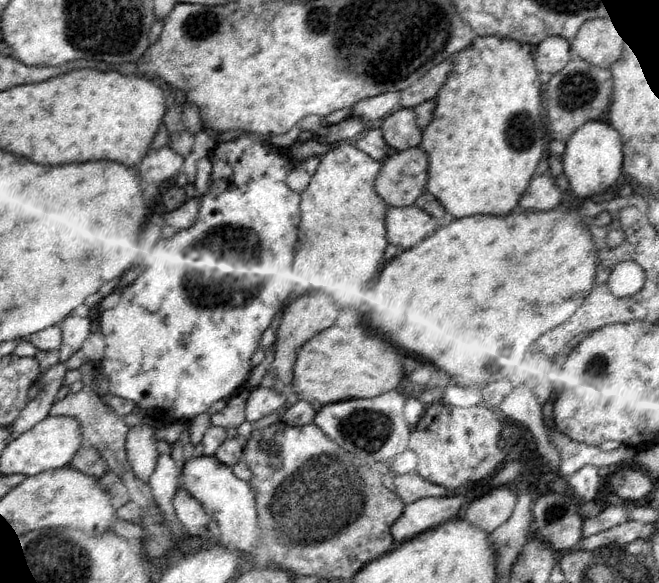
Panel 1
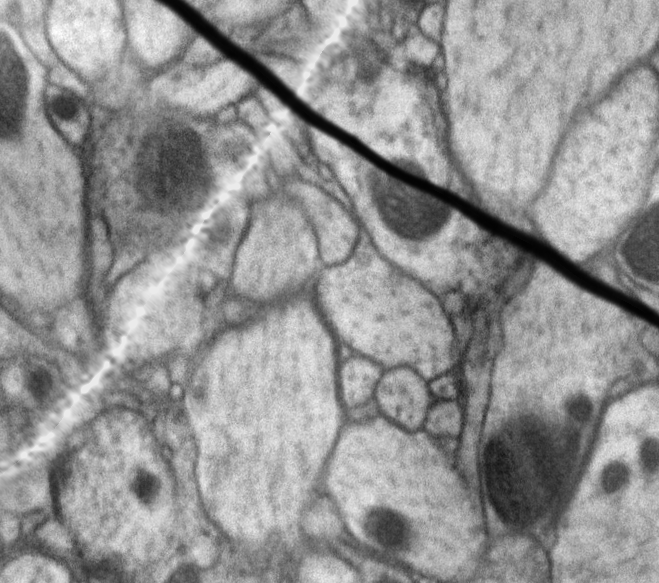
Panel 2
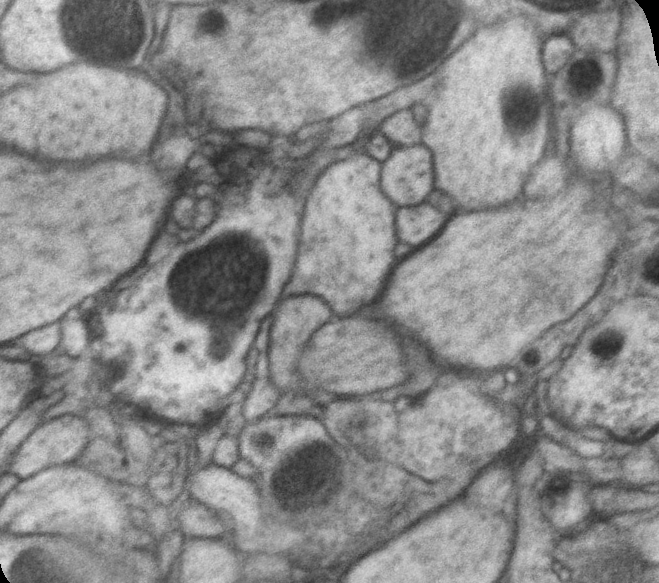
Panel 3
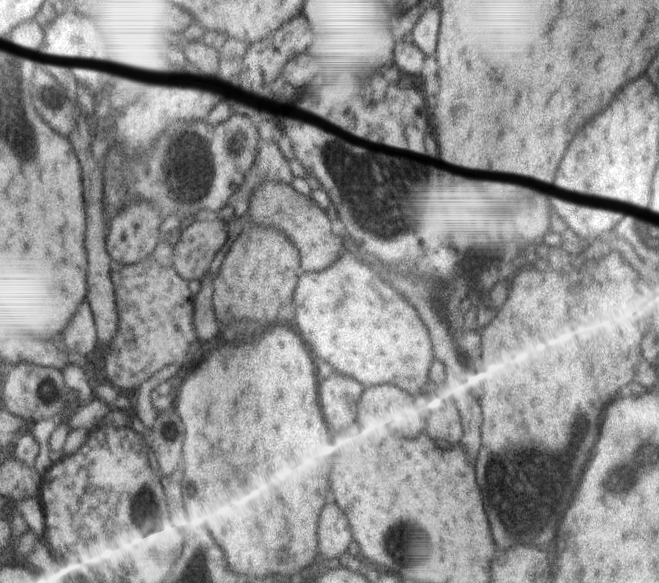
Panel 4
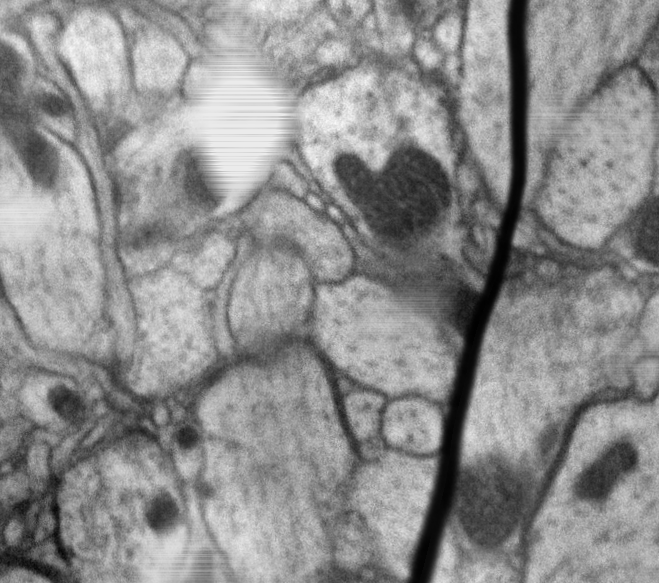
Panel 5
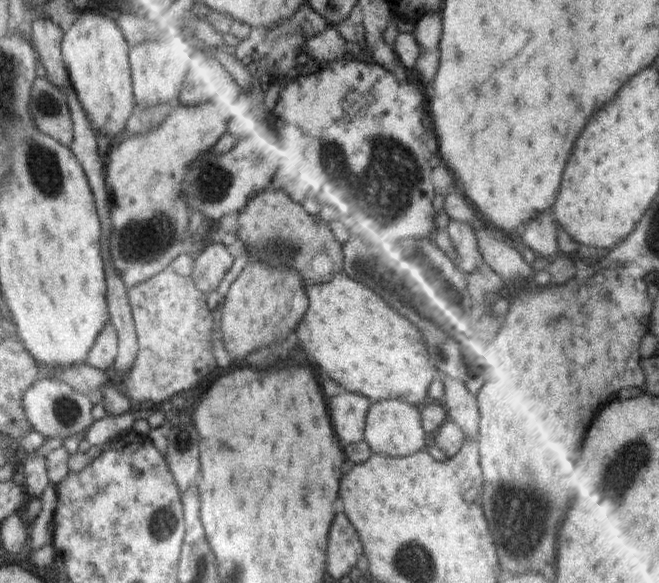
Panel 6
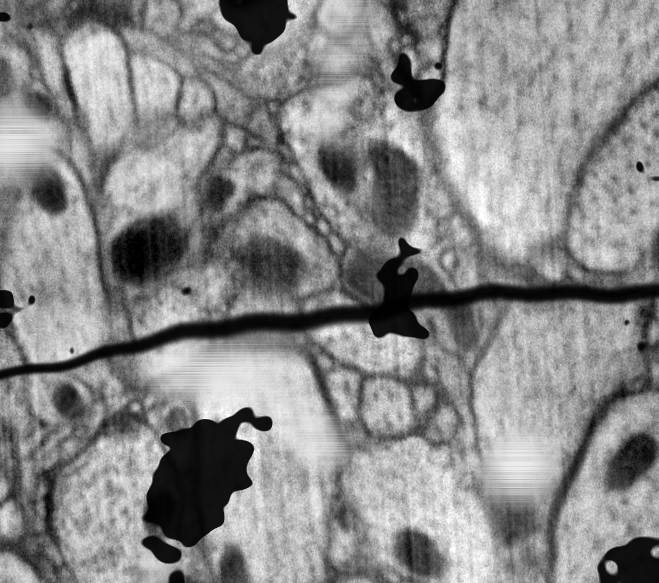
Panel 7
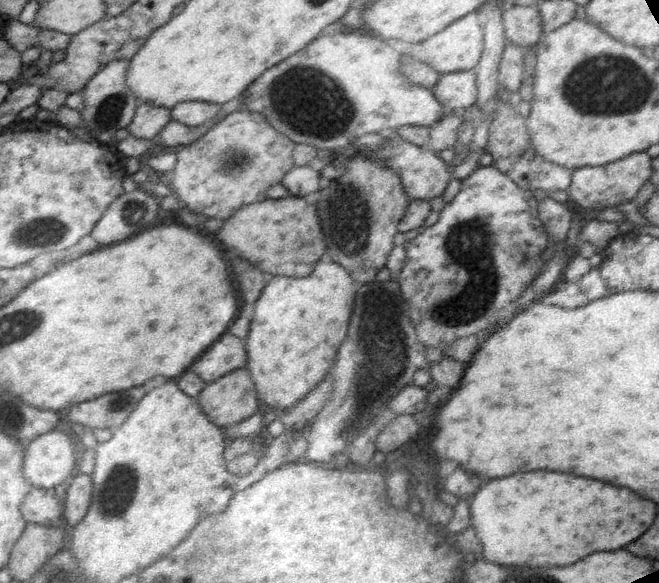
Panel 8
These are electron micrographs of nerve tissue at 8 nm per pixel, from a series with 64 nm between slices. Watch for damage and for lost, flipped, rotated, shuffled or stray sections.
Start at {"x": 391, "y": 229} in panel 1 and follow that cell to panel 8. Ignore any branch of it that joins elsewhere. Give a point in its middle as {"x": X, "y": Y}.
{"x": 229, "y": 355}

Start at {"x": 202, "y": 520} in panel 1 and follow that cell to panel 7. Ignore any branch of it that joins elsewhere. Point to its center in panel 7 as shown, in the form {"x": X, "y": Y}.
{"x": 198, "y": 102}

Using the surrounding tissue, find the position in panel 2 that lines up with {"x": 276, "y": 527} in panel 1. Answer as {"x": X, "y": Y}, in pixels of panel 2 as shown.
{"x": 160, "y": 117}

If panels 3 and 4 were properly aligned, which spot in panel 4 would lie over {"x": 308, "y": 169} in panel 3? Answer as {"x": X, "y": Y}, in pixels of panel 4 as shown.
{"x": 442, "y": 328}

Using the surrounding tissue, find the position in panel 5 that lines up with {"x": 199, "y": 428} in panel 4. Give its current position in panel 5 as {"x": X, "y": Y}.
{"x": 215, "y": 433}

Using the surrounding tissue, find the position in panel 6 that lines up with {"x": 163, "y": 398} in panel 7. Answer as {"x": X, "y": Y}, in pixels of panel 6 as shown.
{"x": 169, "y": 420}

